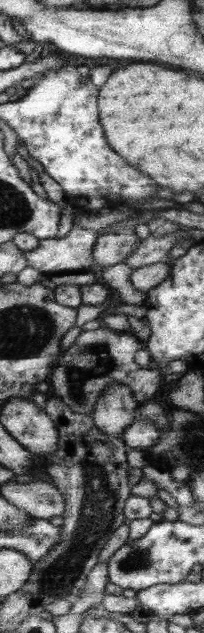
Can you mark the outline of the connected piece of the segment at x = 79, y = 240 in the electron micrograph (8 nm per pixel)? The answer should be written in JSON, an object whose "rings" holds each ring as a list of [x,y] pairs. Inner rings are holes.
{"rings":[[[75,225],[63,238],[41,240],[41,246],[34,251],[26,251],[25,256],[31,267],[49,276],[70,272],[86,272],[86,269],[97,264],[93,260],[92,248],[98,238],[96,230],[83,229],[81,226]]]}

